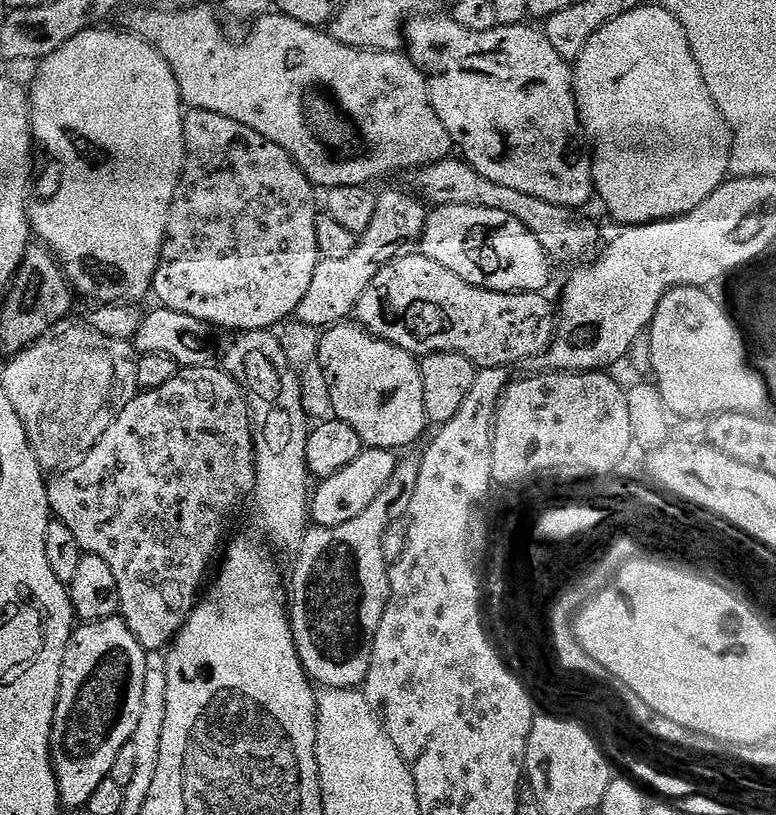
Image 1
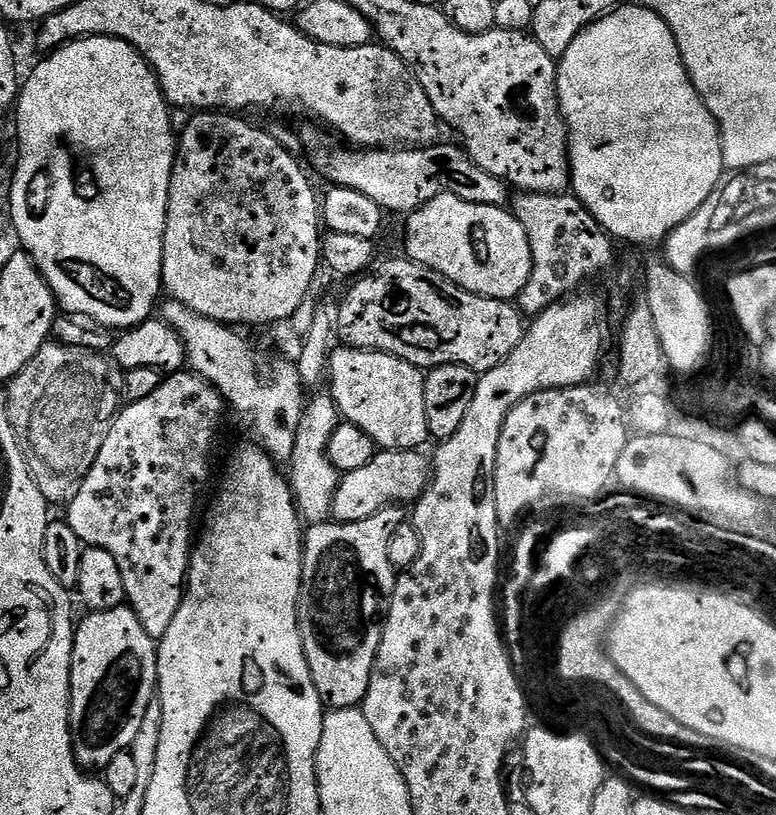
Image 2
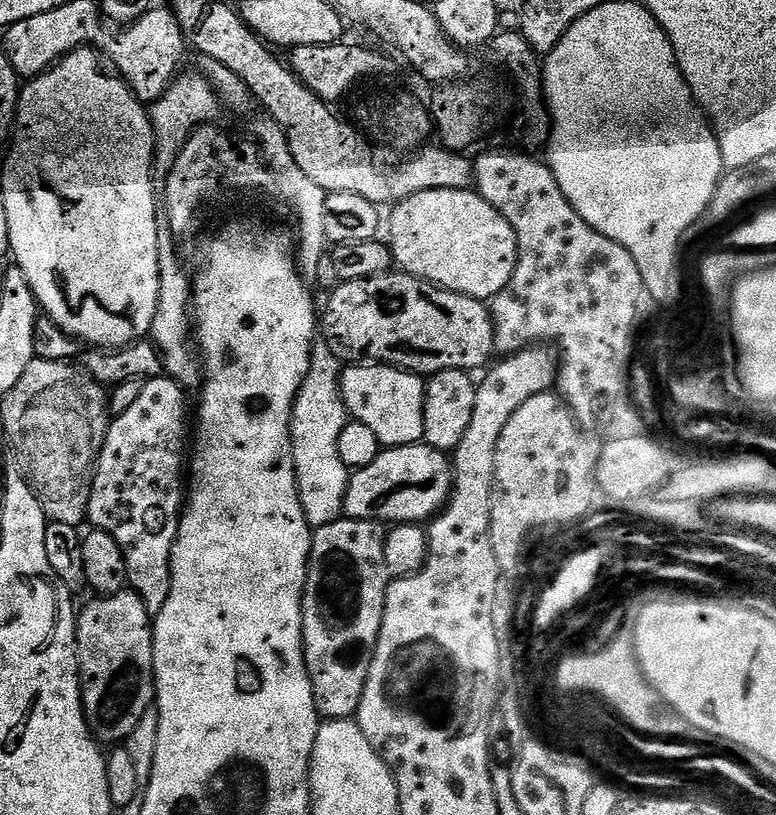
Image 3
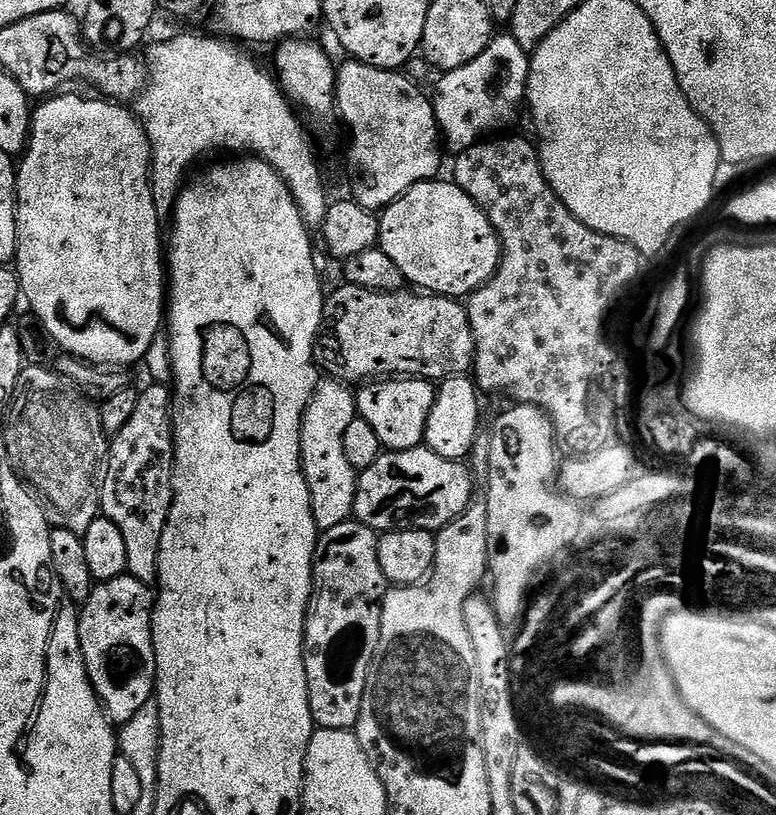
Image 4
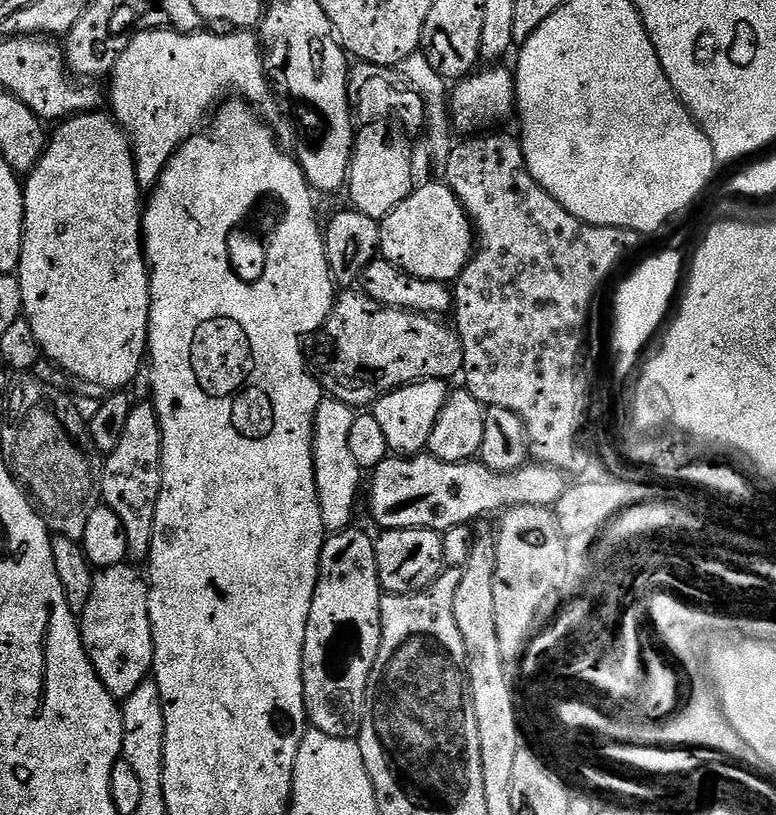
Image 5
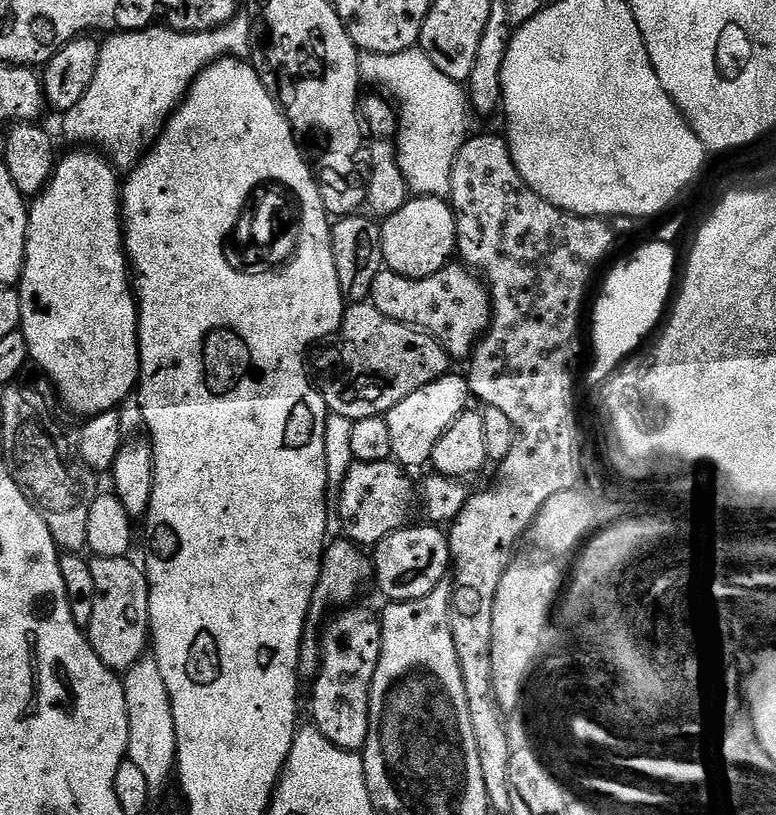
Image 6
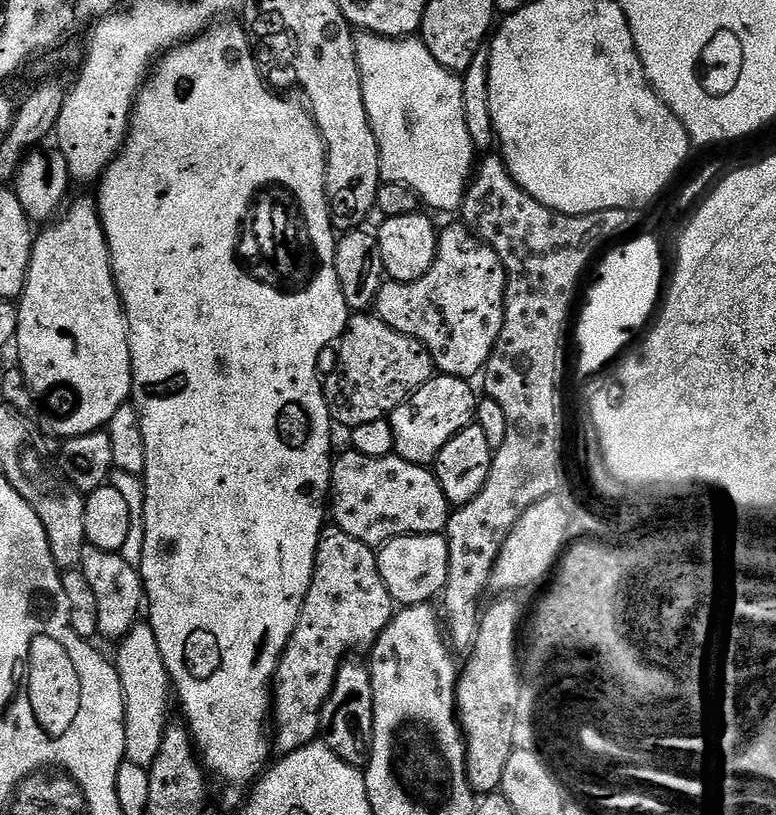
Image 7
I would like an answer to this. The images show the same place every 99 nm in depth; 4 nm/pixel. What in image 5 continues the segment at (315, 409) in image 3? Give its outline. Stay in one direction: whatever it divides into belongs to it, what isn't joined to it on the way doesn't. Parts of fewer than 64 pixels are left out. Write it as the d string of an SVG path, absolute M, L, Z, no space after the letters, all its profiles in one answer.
M326 398L315 412L315 438L312 439L315 462L315 485L318 486L319 509L327 533L343 532L351 527L354 504L363 471L350 449L350 431L354 426L355 409L340 400Z

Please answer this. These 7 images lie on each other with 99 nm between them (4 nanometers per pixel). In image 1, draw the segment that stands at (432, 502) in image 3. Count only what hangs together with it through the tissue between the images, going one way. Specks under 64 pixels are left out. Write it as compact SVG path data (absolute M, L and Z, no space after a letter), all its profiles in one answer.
M365 447L360 456L346 466L346 470L338 470L338 474L315 485L310 496L311 523L318 528L333 528L342 526L342 522L350 522L350 518L358 518L358 514L362 514L362 510L366 510L366 506L370 506L370 502L382 494L386 482L396 476L397 467L398 456L395 451Z

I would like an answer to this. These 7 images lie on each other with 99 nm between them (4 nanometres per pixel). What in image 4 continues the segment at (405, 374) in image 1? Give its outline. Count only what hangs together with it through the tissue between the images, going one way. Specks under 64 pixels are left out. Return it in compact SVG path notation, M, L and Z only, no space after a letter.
M384 378L379 382L368 382L355 393L356 411L359 419L370 422L374 434L378 434L381 445L389 452L401 452L423 445L426 434L426 418L430 418L430 406L436 401L437 385L430 380L419 378Z

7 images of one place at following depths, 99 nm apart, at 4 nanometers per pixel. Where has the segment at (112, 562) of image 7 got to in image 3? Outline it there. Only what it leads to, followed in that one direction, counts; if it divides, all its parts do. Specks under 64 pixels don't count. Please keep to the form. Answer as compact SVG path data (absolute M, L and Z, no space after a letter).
M131 590L116 592L113 596L100 596L79 613L76 621L76 656L80 659L80 697L84 699L84 714L97 741L127 741L141 718L153 707L156 699L153 623L143 598Z

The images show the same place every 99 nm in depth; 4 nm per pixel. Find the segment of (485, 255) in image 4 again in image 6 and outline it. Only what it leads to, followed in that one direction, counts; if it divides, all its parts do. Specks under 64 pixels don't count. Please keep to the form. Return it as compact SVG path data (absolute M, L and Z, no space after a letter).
M413 195L397 213L380 224L380 237L387 271L408 280L430 278L457 255L456 215L447 199Z

